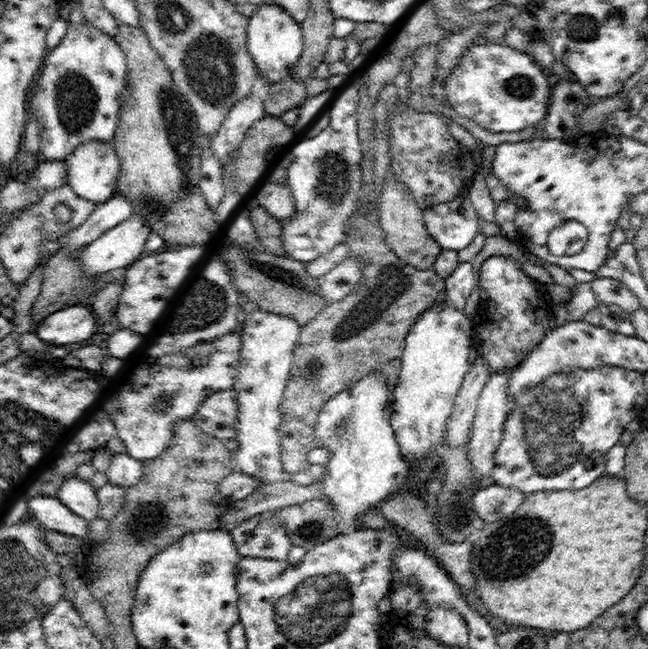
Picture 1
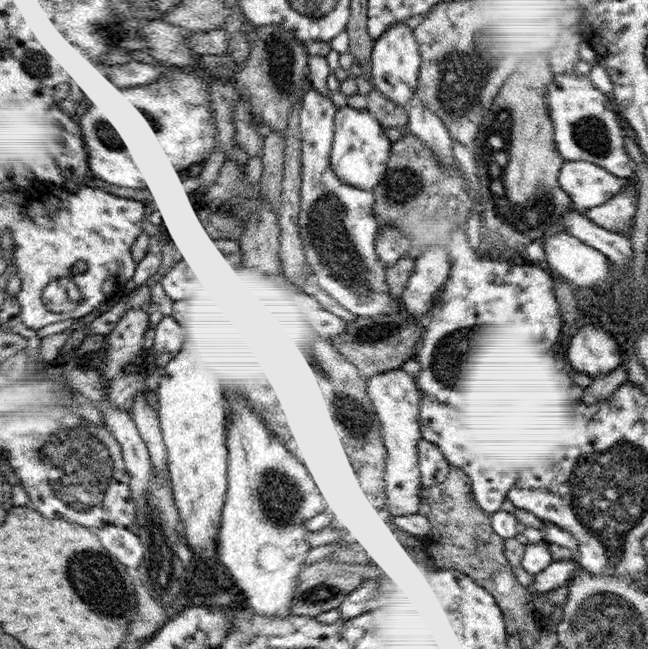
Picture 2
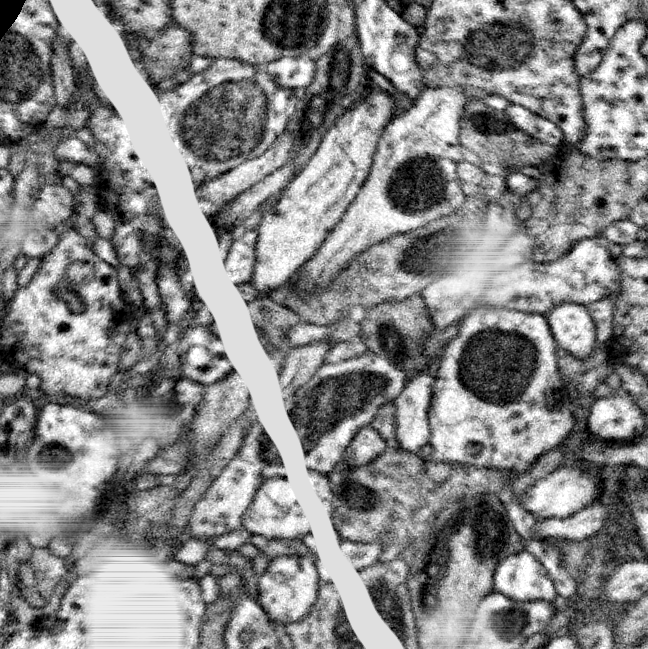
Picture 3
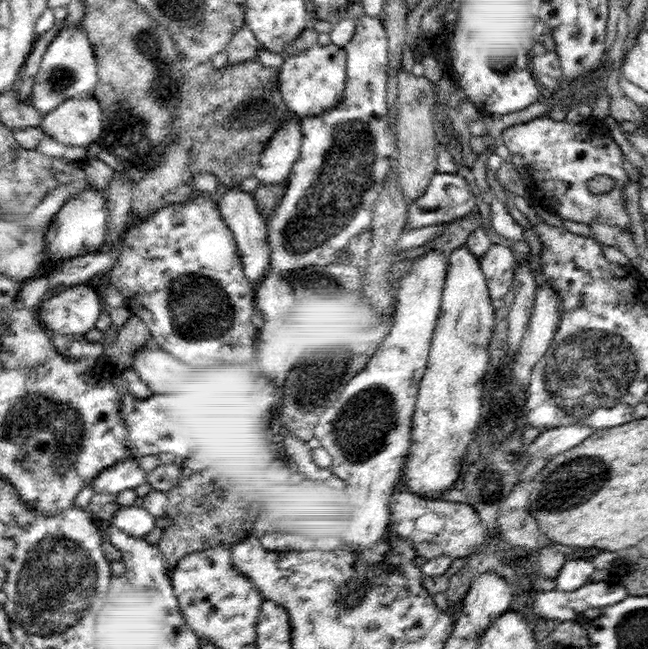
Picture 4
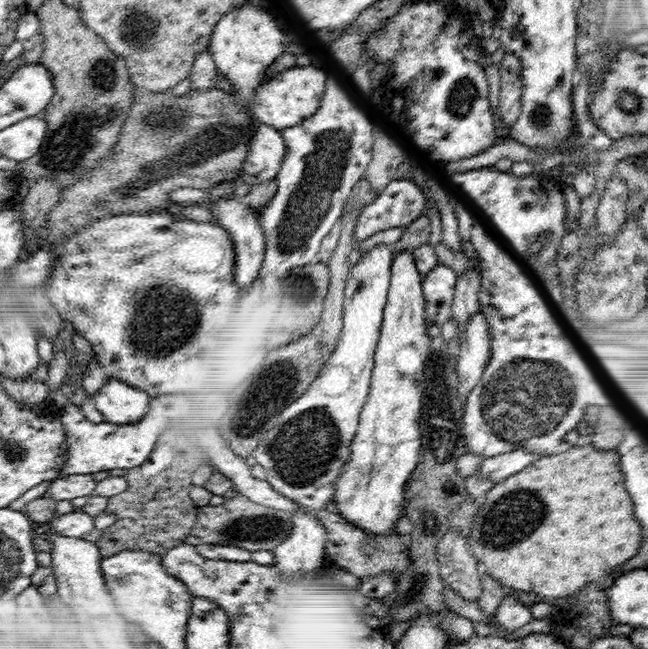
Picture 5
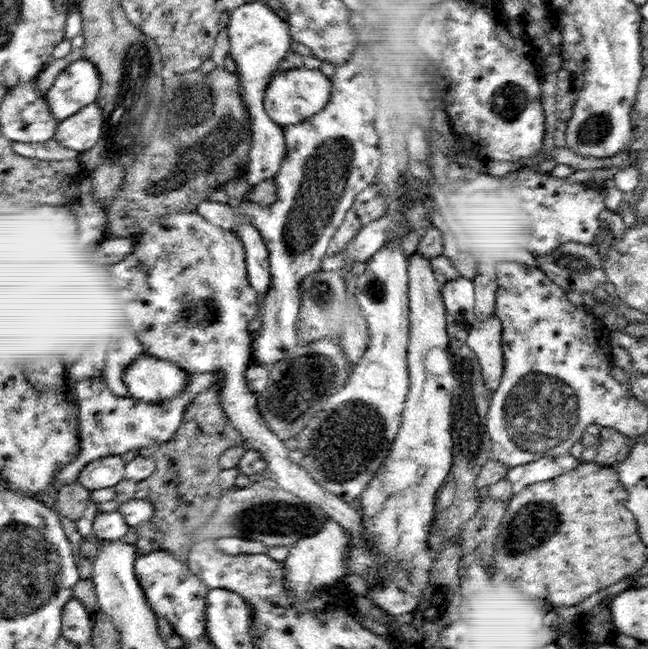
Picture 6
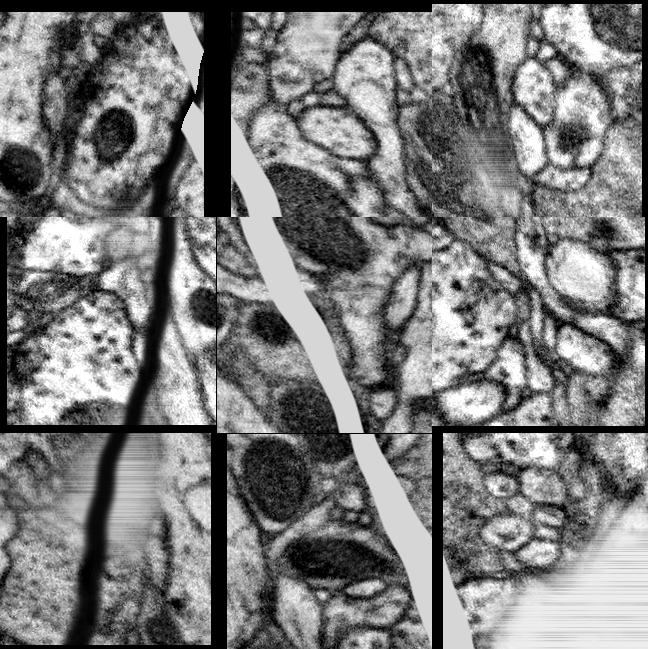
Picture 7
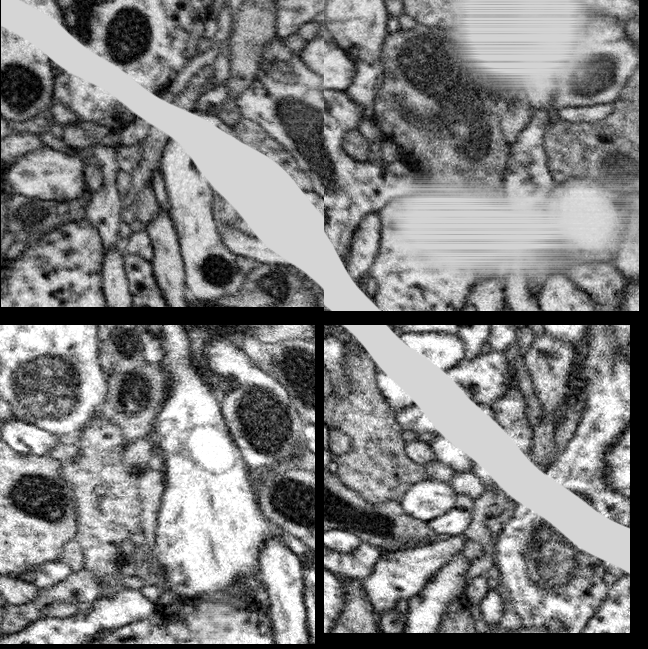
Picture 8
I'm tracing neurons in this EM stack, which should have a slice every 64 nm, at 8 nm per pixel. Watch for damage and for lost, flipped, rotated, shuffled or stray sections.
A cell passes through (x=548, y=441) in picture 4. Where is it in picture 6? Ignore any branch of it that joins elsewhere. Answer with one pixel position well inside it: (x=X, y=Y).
(x=524, y=475)

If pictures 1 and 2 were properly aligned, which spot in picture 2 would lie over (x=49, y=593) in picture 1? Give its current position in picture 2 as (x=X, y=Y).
(x=575, y=641)

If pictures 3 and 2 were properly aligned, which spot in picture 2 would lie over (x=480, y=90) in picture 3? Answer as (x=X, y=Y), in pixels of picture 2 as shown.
(x=308, y=628)

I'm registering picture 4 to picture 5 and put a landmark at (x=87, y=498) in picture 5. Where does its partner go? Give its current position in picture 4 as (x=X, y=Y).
(x=144, y=490)

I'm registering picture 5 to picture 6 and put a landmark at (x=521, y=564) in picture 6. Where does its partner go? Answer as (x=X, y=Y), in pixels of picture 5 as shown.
(x=506, y=553)

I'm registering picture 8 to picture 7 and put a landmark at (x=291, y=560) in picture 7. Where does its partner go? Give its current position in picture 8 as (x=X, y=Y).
(x=273, y=501)

